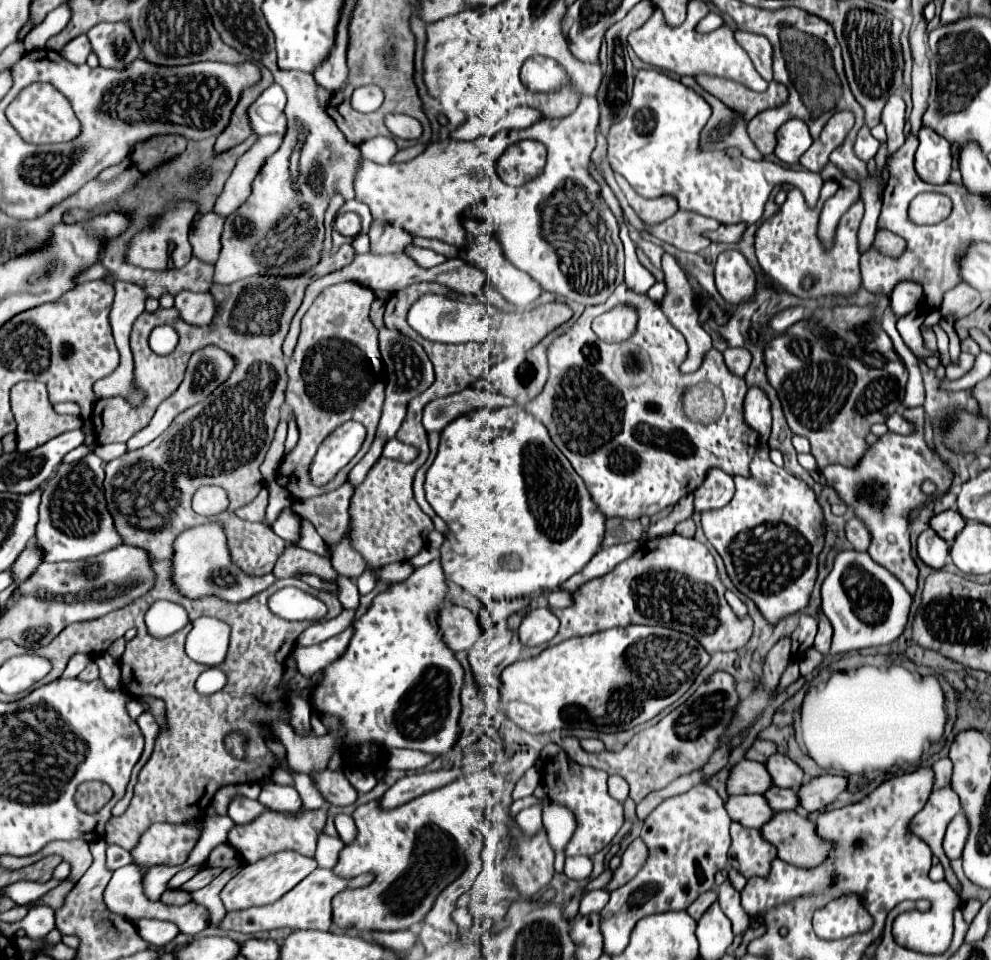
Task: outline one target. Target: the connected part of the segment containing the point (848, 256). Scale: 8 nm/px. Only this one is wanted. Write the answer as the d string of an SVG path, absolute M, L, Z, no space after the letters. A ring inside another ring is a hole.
M826 181L820 191L820 201L814 209L808 209L800 189L790 189L782 209L770 217L758 231L756 231L756 257L760 267L786 291L800 295L800 297L818 297L818 295L850 295L856 293L860 287L860 253L858 253L858 227L864 217L864 203L856 201L848 213L840 219L840 233L834 235L834 245L826 249L818 239L818 219L822 205L828 197L838 191L836 181ZM806 277L814 277L812 289L804 289L802 281Z

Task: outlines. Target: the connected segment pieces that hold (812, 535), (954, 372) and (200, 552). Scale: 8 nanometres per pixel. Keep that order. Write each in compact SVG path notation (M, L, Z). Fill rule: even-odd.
M760 445L754 453L750 463L752 477L734 477L736 491L732 503L722 507L720 511L702 511L702 529L714 549L724 559L726 571L736 585L738 591L748 595L762 615L770 623L778 623L782 617L790 613L798 613L808 605L816 567L818 567L818 553L824 547L824 515L816 501L814 491L798 477L790 475L782 467L776 467L768 457L768 445Z
M960 353L958 361L954 361L954 363L950 363L946 367L946 379L948 381L960 379L962 375L966 375L972 369L972 365L974 365L974 357L970 353Z
M206 523L198 525L194 529L188 529L180 533L172 545L174 557L172 557L172 569L170 569L170 581L174 587L188 599L202 599L208 595L216 595L218 599L240 603L256 593L268 589L276 577L274 575L262 575L262 577L250 577L242 569L238 569L228 555L226 547L226 535L218 523Z

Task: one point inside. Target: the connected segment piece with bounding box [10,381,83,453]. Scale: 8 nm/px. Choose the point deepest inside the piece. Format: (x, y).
(37, 422)

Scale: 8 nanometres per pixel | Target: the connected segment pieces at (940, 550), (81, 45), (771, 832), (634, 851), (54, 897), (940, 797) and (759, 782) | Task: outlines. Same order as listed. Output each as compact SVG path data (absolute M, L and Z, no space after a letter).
M926 529L920 533L916 543L918 557L932 569L940 569L946 563L948 557L948 543L936 535L936 531Z
M80 35L80 37L76 37L76 39L72 39L62 51L60 51L60 55L66 59L66 61L70 61L70 63L74 63L74 65L82 65L82 63L86 63L86 57L90 55L90 43L88 43L88 37L86 35Z
M778 811L760 833L778 851L778 857L796 867L816 867L832 849L816 835L816 825L798 811Z
M634 839L628 845L628 849L622 853L622 863L618 869L612 871L612 879L604 889L610 893L610 891L618 889L620 885L628 883L628 879L632 879L640 871L646 857L648 857L648 851L646 851L646 845L642 843L642 839Z
M62 883L60 887L56 887L56 889L52 889L52 891L48 891L46 895L42 895L40 899L36 899L36 901L32 901L32 903L28 903L26 907L28 909L32 909L32 907L38 907L38 905L48 905L48 907L52 907L54 911L56 909L60 909L62 907L62 903L64 903L64 899L66 899L66 893L72 889L72 883Z
M948 785L942 787L940 791L932 791L926 807L910 823L912 825L910 831L922 837L930 845L932 853L940 859L940 863L944 865L945 879L957 893L961 891L961 886L950 867L949 859L944 855L942 839L948 823L954 819L958 811L960 811L960 799Z
M742 759L738 765L730 769L730 777L726 781L728 795L742 793L764 793L772 787L772 779L762 763Z

